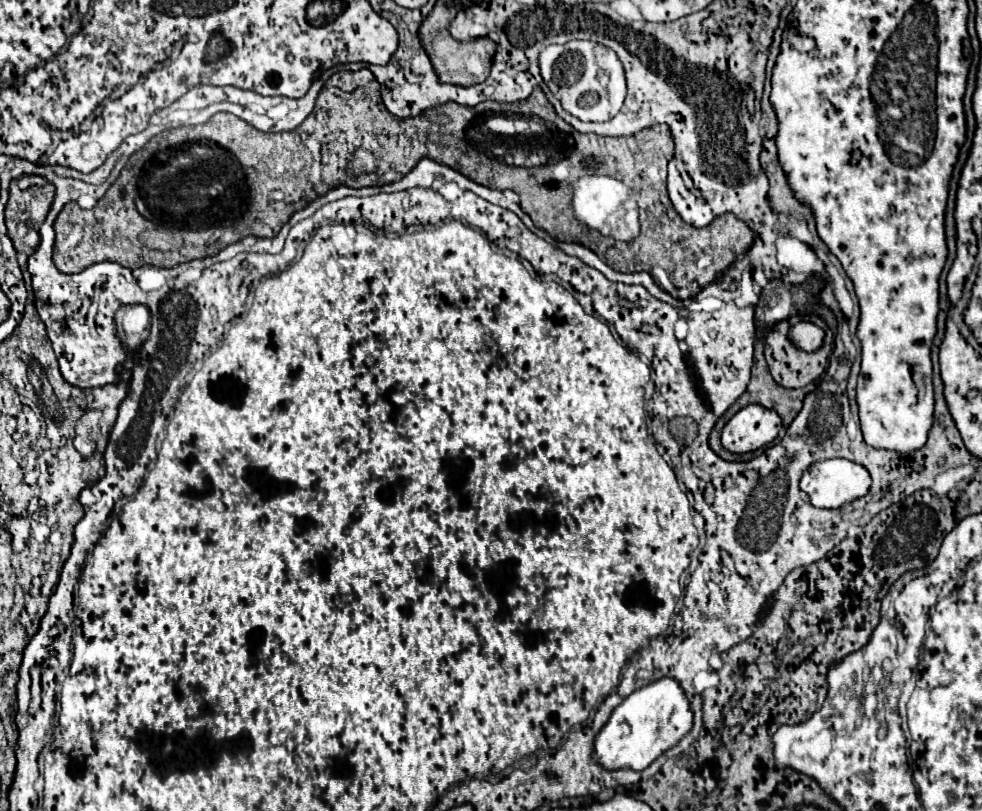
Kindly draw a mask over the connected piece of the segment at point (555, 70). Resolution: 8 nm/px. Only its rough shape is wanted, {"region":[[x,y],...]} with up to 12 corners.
{"region":[[592,40],[540,52],[540,72],[580,120],[614,118],[626,96],[616,52]]}

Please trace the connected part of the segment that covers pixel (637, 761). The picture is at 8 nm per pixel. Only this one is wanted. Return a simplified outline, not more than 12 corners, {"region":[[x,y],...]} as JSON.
{"region":[[674,678],[632,692],[596,736],[608,770],[644,770],[694,724]]}

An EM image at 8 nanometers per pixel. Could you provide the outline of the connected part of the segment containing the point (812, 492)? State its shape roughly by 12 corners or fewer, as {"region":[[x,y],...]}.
{"region":[[830,458],[800,488],[816,508],[840,508],[870,488],[864,466]]}

